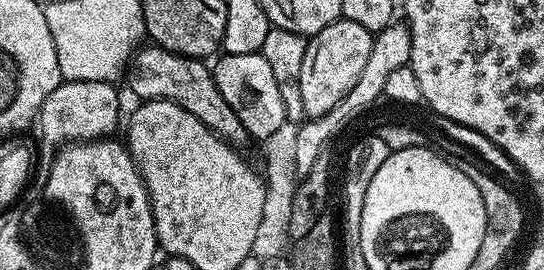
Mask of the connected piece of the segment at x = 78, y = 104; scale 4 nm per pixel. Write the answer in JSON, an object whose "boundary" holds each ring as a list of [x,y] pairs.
{"boundary":[[[68,79],[59,83],[57,89],[53,89],[53,93],[49,93],[49,97],[45,97],[37,116],[37,127],[39,123],[38,166],[40,163],[43,169],[50,168],[61,145],[74,141],[90,141],[111,133],[111,130],[119,123],[119,91],[115,86],[116,84],[111,81],[73,81]]]}

